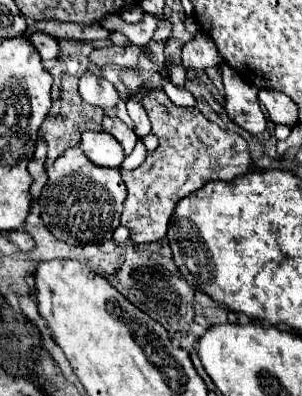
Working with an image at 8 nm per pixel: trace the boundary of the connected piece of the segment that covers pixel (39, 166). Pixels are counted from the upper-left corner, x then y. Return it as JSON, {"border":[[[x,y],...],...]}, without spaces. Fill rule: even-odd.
{"border":[[[41,137],[39,143],[37,143],[37,149],[35,149],[35,155],[29,163],[29,173],[33,177],[33,185],[31,185],[31,195],[33,199],[39,197],[41,189],[45,187],[47,183],[47,169],[45,169],[45,159],[47,159],[47,141]]]}

